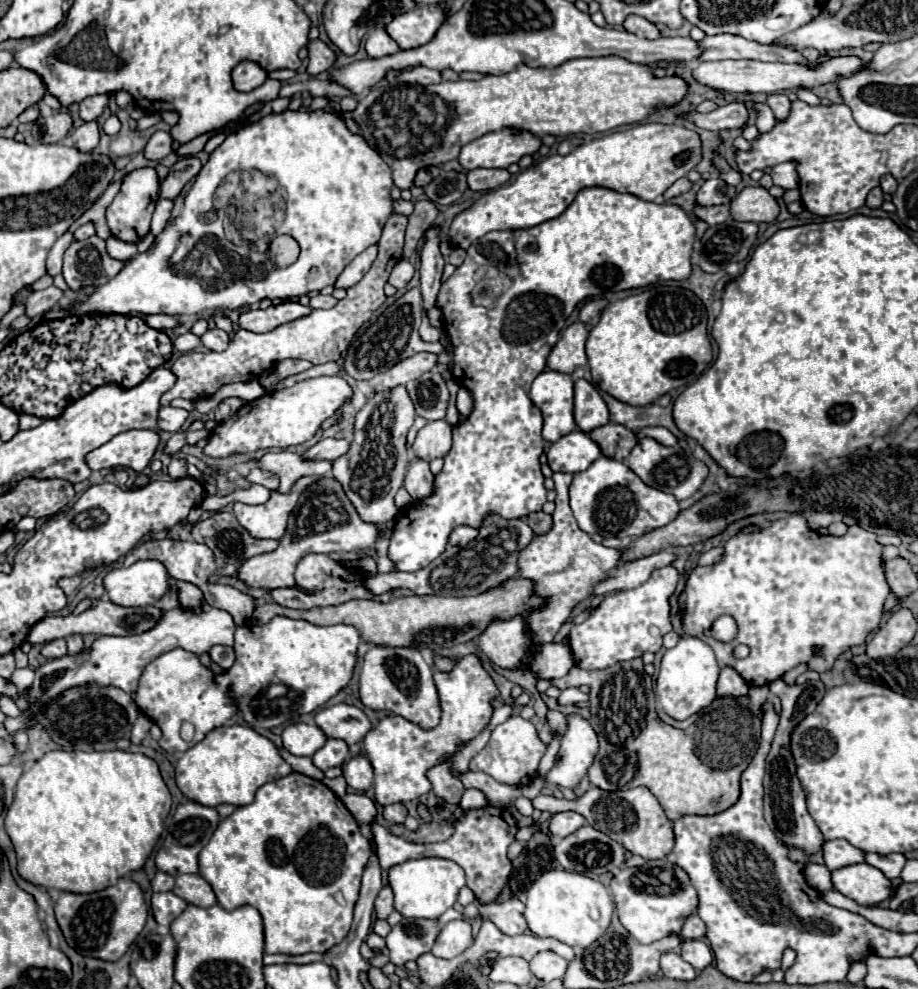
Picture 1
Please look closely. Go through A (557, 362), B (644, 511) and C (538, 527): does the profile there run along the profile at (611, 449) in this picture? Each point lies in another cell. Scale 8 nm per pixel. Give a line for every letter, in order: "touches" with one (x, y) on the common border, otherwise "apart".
A: apart
B: touches (613, 458)
C: apart

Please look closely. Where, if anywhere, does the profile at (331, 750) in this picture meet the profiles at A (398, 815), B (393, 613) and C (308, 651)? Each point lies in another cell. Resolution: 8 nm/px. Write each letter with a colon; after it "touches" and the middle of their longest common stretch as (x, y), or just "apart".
A: apart
B: apart
C: apart

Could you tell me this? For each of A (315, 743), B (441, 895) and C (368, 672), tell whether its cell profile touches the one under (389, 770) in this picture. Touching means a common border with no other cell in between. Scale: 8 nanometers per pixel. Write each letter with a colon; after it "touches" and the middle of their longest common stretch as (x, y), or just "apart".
A: apart
B: apart
C: touches (438, 701)

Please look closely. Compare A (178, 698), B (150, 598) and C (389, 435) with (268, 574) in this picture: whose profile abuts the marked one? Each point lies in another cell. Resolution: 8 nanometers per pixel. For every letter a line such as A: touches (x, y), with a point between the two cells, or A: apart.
A: apart
B: apart
C: touches (351, 502)

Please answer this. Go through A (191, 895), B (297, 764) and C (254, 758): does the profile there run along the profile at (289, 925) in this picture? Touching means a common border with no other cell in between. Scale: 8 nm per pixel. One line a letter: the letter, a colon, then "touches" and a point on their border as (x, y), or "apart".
A: touches (209, 886)
B: touches (307, 775)
C: touches (261, 786)

